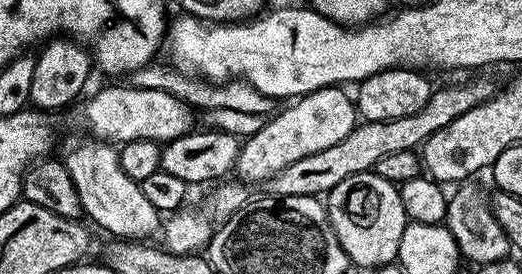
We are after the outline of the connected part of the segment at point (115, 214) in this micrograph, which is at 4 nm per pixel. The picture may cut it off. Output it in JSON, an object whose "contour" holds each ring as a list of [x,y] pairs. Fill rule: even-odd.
{"contour":[[[98,139],[79,141],[65,156],[65,164],[69,171],[69,179],[77,187],[77,195],[81,195],[81,207],[84,214],[92,217],[101,228],[115,239],[147,239],[151,232],[161,225],[159,210],[145,199],[145,191],[141,191],[139,182],[129,179],[125,171],[121,171],[119,151],[114,144]]]}

